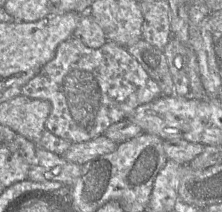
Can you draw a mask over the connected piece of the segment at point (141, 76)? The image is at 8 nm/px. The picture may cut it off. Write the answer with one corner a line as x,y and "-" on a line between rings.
72,36
60,43
54,58
21,87
21,95
49,101
51,111
45,122
46,130
74,144
104,135
112,124
162,93
125,47
107,40
100,48
93,49

